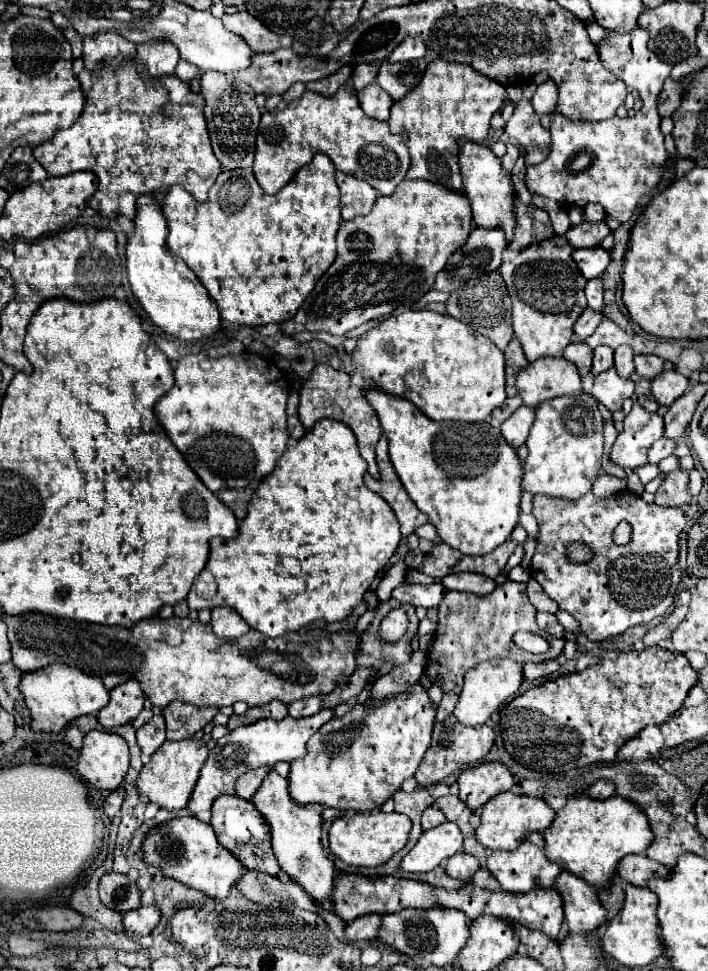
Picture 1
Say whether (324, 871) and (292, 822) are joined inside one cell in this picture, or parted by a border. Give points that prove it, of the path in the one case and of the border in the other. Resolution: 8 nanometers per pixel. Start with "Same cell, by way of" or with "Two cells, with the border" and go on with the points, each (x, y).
Same cell, by way of (305, 845)

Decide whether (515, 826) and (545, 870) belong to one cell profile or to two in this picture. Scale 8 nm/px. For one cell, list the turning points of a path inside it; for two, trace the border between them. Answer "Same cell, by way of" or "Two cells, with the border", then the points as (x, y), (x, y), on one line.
Two cells, with the border (494, 851), (502, 849), (508, 851), (516, 850), (521, 845), (521, 842), (523, 842), (523, 840), (526, 840), (532, 833), (542, 833)

